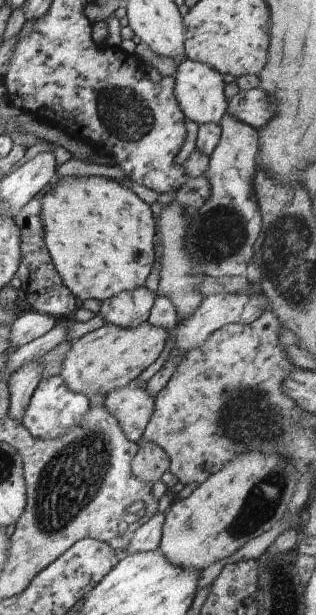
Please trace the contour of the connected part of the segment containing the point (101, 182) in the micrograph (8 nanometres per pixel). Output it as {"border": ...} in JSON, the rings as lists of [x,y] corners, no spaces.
{"border":[[[72,175],[53,181],[51,190],[43,195],[40,209],[43,239],[52,264],[72,295],[82,301],[98,299],[103,302],[122,291],[144,286],[156,261],[156,220],[151,205],[132,189],[106,177]]]}

